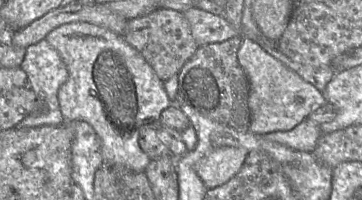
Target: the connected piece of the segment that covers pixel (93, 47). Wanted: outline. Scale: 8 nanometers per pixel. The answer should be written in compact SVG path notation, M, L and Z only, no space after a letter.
M86 22L68 23L52 30L46 39L57 50L68 70L68 79L58 91L65 122L85 121L94 128L100 138L103 163L122 165L133 172L145 172L151 159L139 145L139 130L145 124L156 125L162 111L173 103L164 88L164 81L121 35L104 27Z

